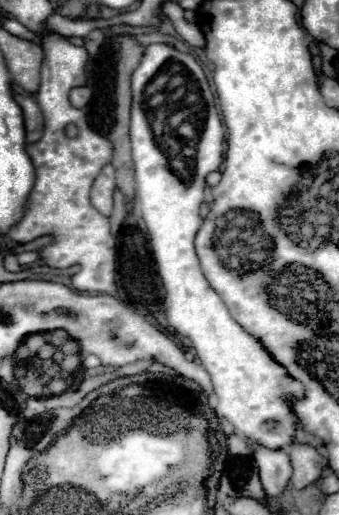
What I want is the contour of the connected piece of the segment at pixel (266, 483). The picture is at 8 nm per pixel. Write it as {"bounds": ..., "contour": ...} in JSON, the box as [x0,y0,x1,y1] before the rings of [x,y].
{"bounds":[254,446,292,498],"contour":[[[254,446],[254,460],[260,470],[262,488],[268,498],[278,498],[290,482],[292,466],[286,450],[266,450]]]}

